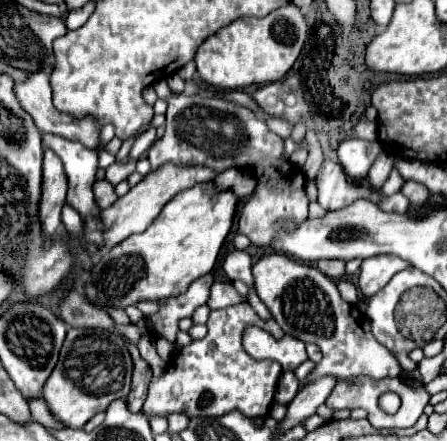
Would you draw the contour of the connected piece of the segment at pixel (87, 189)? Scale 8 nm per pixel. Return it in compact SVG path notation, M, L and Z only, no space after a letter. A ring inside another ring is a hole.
M44 135L44 147L52 149L64 163L64 171L70 183L68 199L82 219L100 217L100 207L94 203L92 183L98 171L98 153L86 149L82 143L68 141L58 135Z

